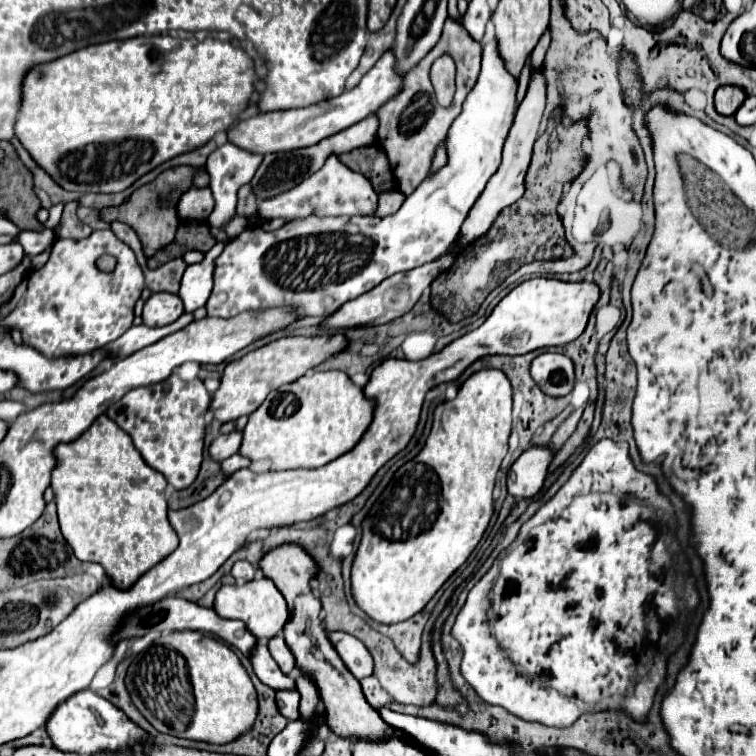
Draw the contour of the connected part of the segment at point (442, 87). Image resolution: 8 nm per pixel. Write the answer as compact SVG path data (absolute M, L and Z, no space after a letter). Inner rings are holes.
M439 57L431 67L431 83L441 105L451 105L455 93L455 63L451 57Z

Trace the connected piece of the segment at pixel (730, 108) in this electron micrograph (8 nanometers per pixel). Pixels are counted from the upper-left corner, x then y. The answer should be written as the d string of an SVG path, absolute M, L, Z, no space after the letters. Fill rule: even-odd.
M731 85L715 91L715 109L721 115L735 115L735 111L741 107L745 101L743 89L735 89Z

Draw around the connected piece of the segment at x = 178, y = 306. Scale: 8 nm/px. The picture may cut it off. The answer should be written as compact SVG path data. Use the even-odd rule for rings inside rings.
M153 293L143 307L143 323L163 327L183 315L183 301L175 293Z

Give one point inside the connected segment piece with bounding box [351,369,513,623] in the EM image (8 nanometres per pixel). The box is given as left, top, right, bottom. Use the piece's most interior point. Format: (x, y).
(435, 511)

